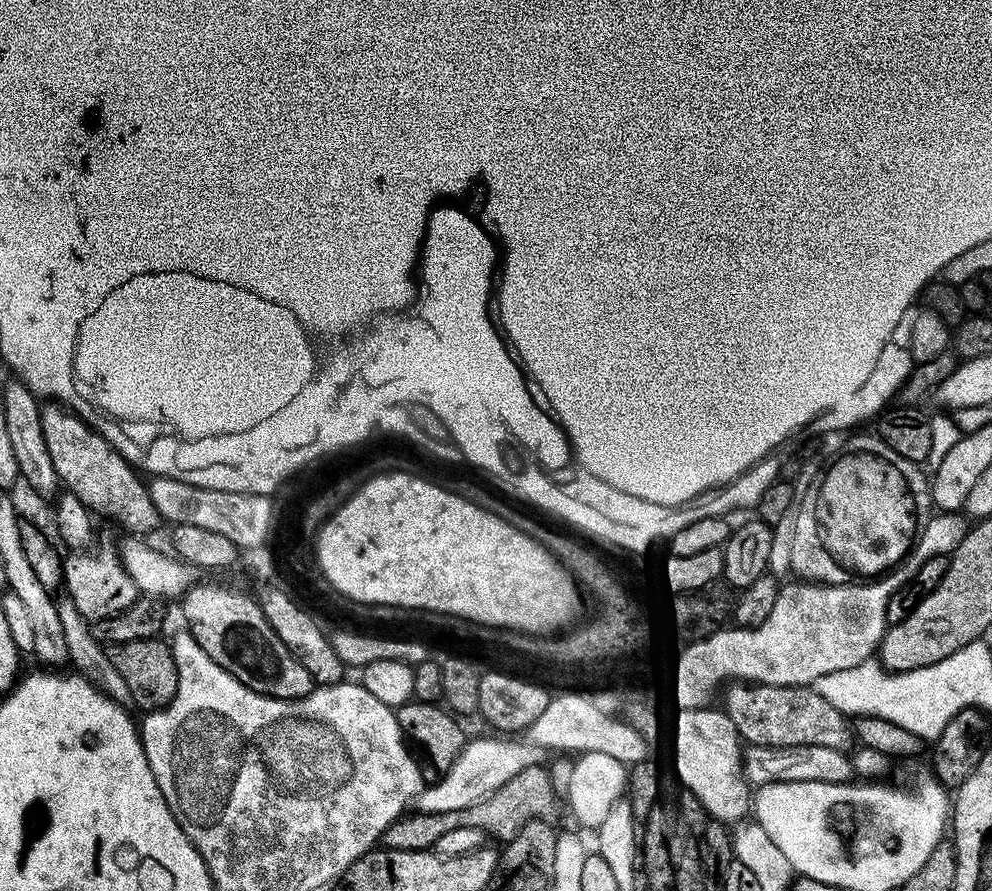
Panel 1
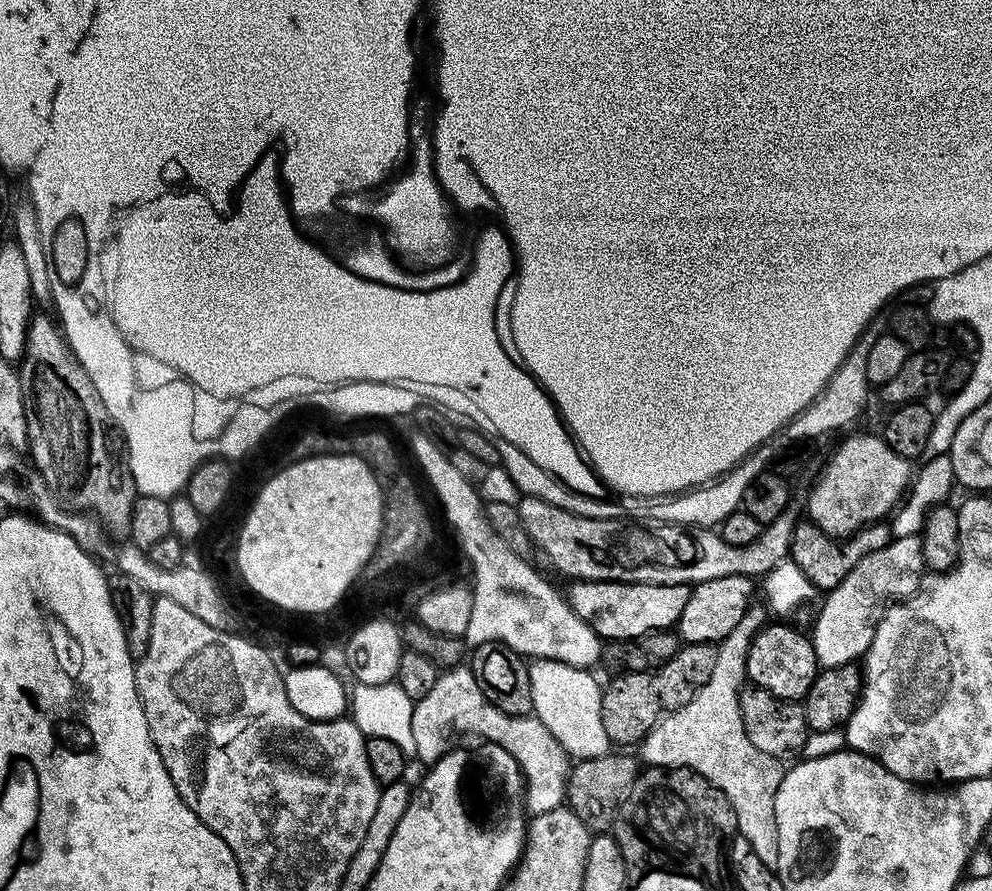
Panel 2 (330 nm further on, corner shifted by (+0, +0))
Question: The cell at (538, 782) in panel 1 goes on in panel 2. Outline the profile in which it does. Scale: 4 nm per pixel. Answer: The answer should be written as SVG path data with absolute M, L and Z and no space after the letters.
M609 754L589 760L576 760L571 765L566 804L574 814L578 814L578 818L582 818L589 832L604 834L615 825L620 803L635 784L638 775L638 760L635 755L632 756Z

